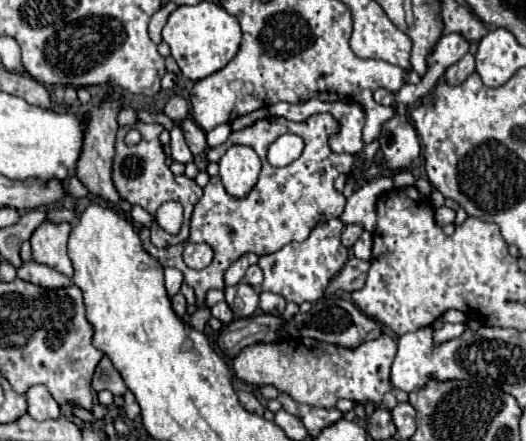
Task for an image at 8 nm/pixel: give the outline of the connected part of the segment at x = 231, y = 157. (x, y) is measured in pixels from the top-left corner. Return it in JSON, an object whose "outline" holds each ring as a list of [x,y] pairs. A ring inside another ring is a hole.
{"outline":[[[244,145],[230,147],[220,159],[220,177],[226,191],[234,197],[244,197],[256,185],[260,173],[258,155]]]}

